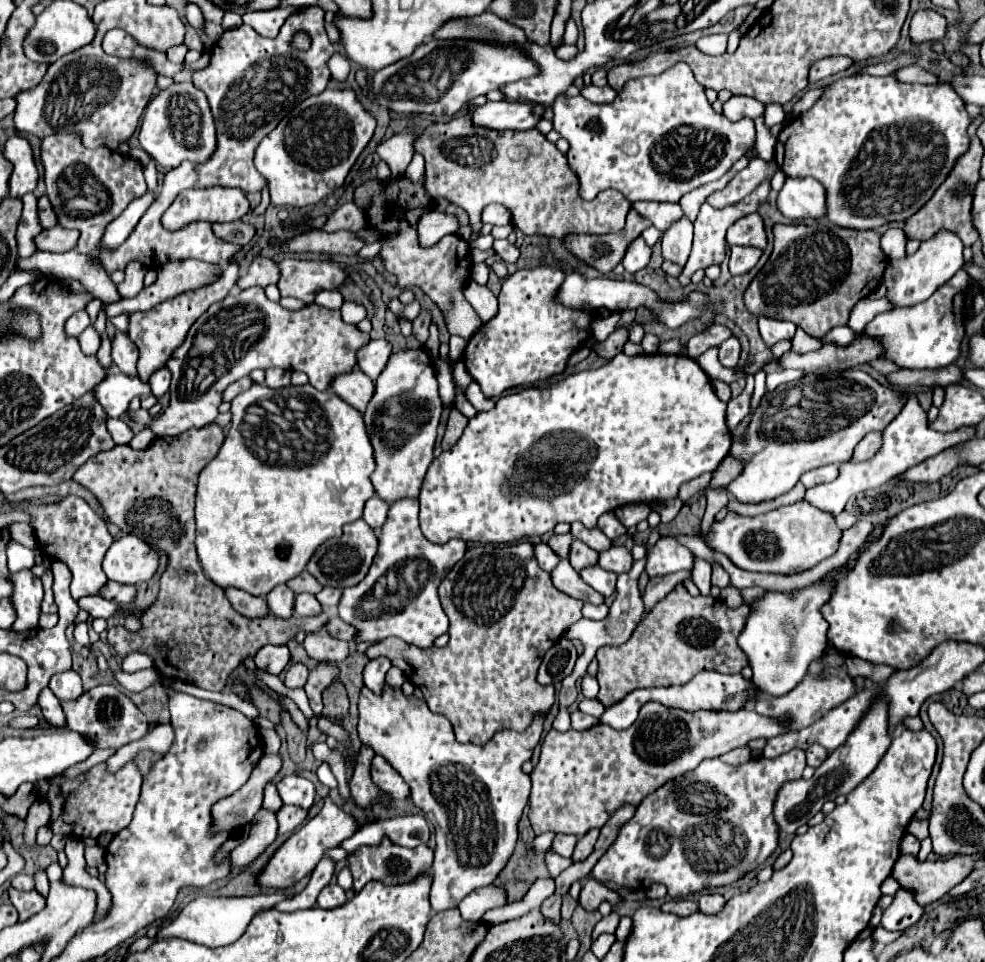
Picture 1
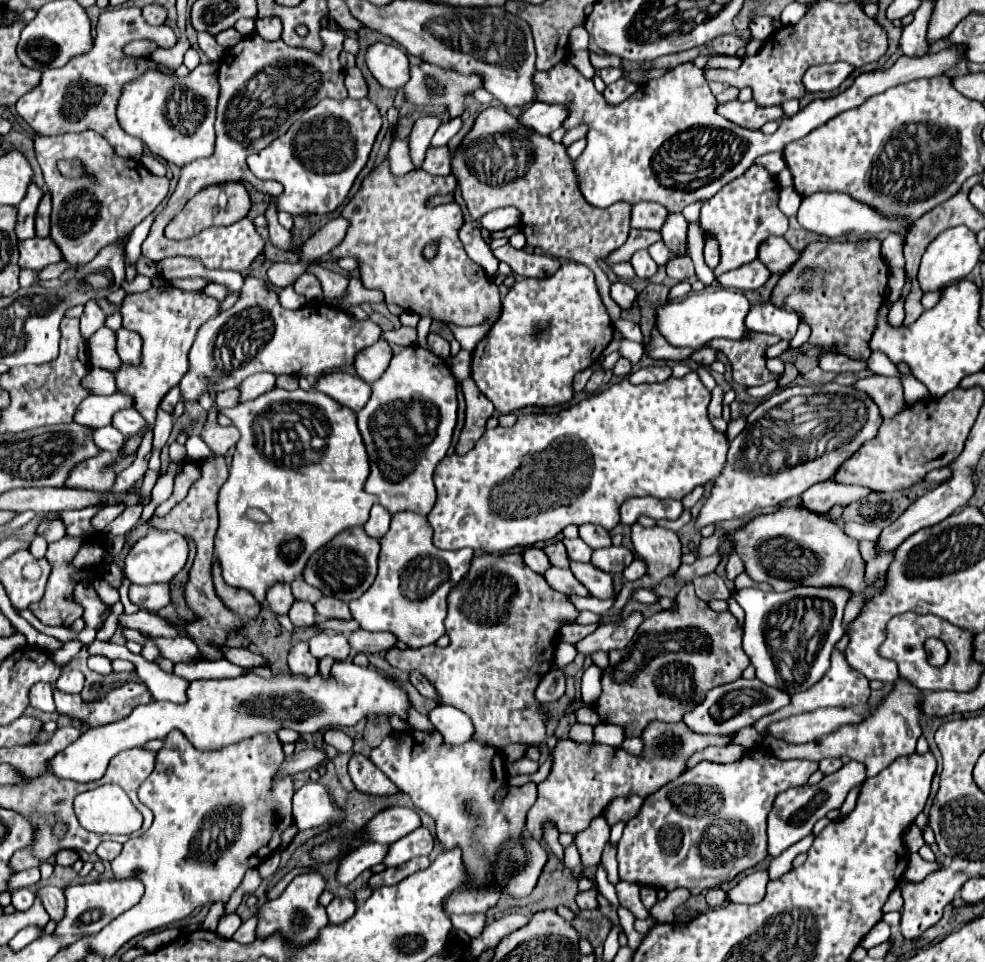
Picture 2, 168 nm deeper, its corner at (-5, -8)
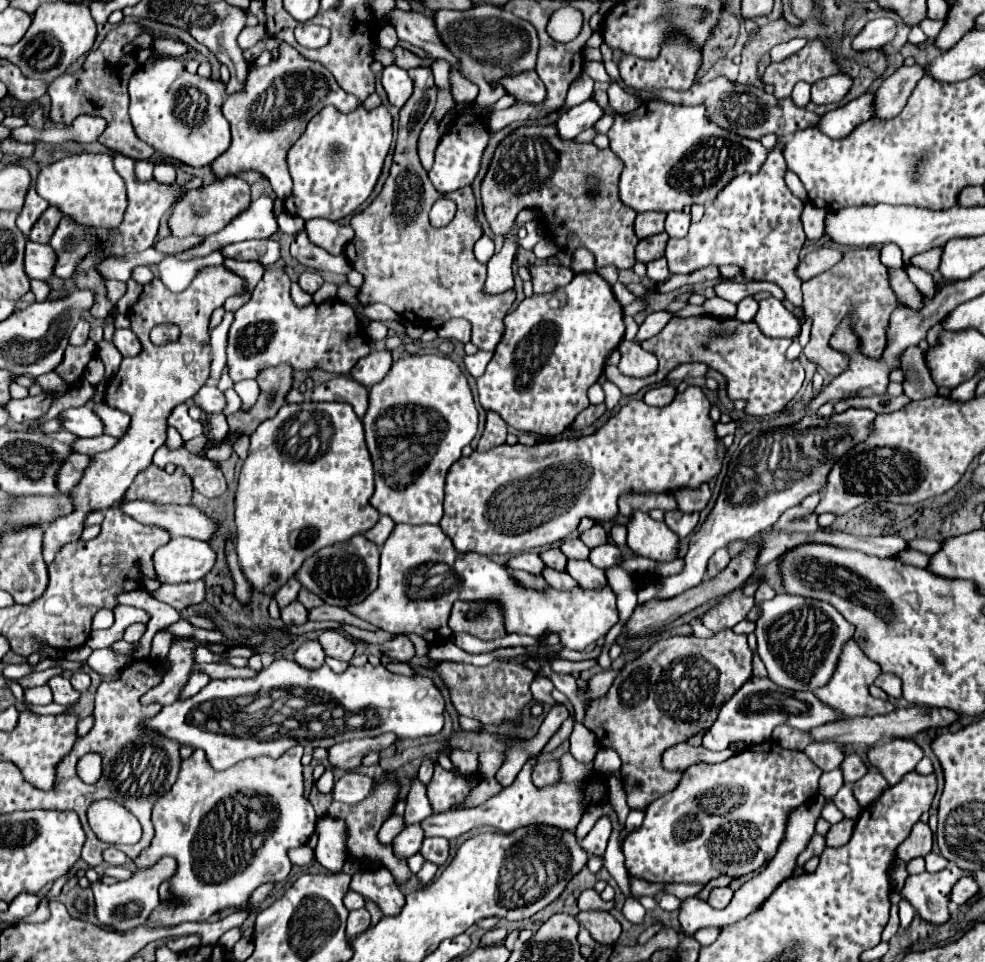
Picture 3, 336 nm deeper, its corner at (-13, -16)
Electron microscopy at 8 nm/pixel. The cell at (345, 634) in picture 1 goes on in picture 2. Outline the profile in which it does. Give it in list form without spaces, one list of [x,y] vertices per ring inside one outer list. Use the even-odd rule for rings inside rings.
[[[358,630],[348,640],[352,650],[362,654],[378,654],[394,648],[398,642],[396,636],[392,636],[392,632],[368,632],[368,630]]]

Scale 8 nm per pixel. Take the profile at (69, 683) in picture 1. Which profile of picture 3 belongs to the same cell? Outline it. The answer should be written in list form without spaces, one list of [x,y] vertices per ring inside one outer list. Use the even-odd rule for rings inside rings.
[[[74,672],[70,676],[70,682],[72,682],[74,690],[78,690],[78,692],[86,692],[90,688],[90,676],[86,672]]]

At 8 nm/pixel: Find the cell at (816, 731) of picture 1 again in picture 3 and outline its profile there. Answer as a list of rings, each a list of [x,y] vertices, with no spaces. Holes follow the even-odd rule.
[[[892,738],[888,742],[874,744],[868,752],[868,764],[872,764],[888,784],[896,784],[900,776],[914,770],[924,758],[922,748],[910,738]]]

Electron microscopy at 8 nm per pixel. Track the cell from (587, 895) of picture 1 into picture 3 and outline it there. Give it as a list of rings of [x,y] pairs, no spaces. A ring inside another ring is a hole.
[[[584,890],[578,898],[578,908],[580,910],[610,910],[612,902],[604,902],[596,890]]]

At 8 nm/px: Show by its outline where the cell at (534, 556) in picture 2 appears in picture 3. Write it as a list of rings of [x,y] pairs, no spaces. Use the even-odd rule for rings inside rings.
[[[522,552],[514,558],[510,558],[506,566],[514,568],[514,570],[524,570],[524,572],[530,572],[530,574],[540,574],[544,570],[544,562],[538,556],[538,552]]]

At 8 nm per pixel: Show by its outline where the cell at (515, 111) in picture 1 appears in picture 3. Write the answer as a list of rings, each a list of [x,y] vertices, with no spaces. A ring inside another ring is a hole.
[[[586,100],[566,112],[562,112],[562,116],[558,116],[558,120],[554,122],[558,136],[562,140],[574,140],[582,130],[592,128],[592,124],[602,116],[600,106],[594,100]]]

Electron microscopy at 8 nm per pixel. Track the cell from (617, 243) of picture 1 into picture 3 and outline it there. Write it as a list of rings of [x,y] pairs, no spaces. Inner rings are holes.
[[[662,232],[662,234],[656,234],[652,238],[644,238],[638,242],[636,246],[636,260],[638,262],[652,262],[652,260],[658,260],[664,256],[664,248],[666,248],[666,242],[668,242],[668,234]]]

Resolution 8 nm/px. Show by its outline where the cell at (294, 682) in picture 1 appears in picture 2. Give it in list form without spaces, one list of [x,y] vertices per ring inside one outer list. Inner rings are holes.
[[[298,642],[288,652],[288,668],[294,674],[314,676],[318,672],[318,658],[314,658],[308,650],[308,642]]]

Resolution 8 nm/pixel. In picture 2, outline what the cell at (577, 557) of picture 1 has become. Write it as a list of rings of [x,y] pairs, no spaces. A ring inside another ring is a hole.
[[[564,538],[562,542],[564,542],[564,546],[566,546],[566,552],[568,552],[570,560],[574,560],[574,562],[590,562],[592,548],[590,548],[582,538],[576,538],[576,540]]]

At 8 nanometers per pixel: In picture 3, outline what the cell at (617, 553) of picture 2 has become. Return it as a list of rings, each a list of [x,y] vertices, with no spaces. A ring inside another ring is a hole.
[[[602,544],[600,548],[590,550],[590,562],[600,570],[608,570],[612,566],[620,566],[620,562],[622,562],[620,548],[614,546],[614,544]]]

